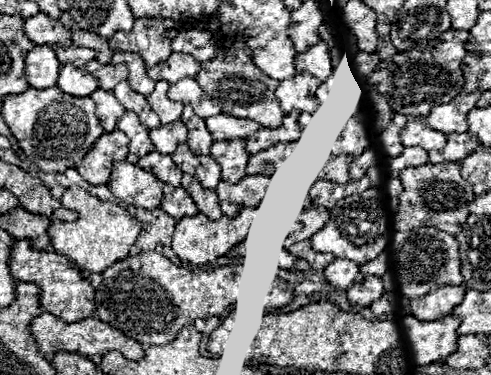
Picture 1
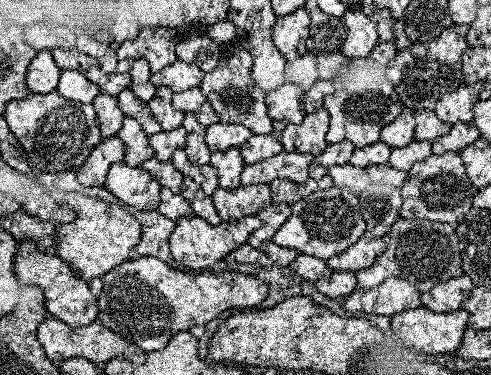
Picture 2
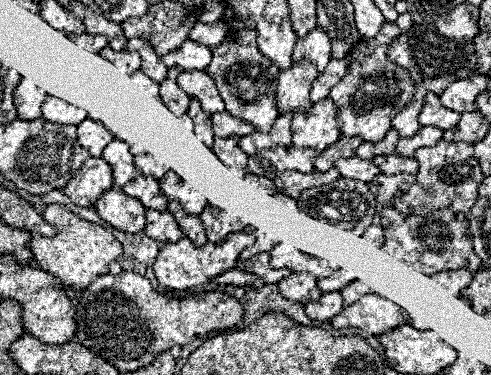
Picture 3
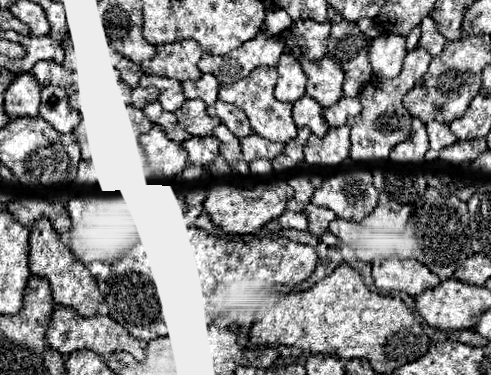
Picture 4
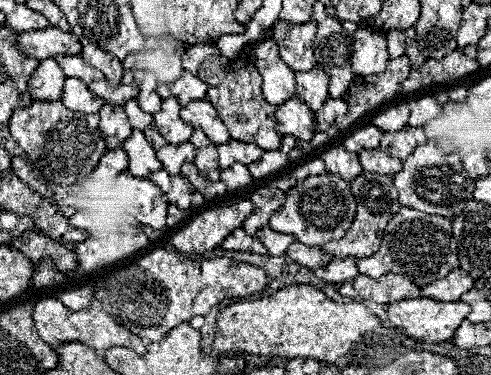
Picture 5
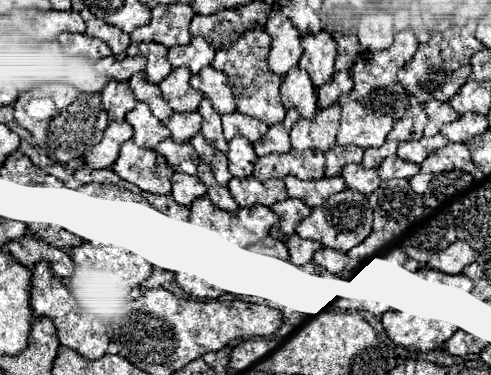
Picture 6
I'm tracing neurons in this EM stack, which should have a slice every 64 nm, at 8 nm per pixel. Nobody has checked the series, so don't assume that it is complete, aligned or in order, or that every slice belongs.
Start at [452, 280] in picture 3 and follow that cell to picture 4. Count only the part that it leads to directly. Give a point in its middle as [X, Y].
[475, 272]

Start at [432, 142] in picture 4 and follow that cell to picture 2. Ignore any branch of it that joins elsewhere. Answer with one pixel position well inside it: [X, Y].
[428, 128]

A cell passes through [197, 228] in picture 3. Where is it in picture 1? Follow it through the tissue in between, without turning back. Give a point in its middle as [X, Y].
[208, 203]

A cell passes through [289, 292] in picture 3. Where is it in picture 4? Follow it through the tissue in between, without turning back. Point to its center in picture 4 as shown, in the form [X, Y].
[348, 234]

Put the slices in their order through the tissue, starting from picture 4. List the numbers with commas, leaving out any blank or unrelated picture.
4, 6, 5, 2, 1, 3

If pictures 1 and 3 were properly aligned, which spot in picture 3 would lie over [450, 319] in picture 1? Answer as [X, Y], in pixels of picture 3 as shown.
[467, 298]

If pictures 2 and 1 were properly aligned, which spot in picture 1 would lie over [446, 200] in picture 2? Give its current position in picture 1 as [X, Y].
[445, 205]

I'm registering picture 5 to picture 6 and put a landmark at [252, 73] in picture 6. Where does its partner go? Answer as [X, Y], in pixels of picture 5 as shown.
[247, 105]

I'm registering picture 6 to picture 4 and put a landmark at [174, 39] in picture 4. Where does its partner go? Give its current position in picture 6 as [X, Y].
[169, 1]

